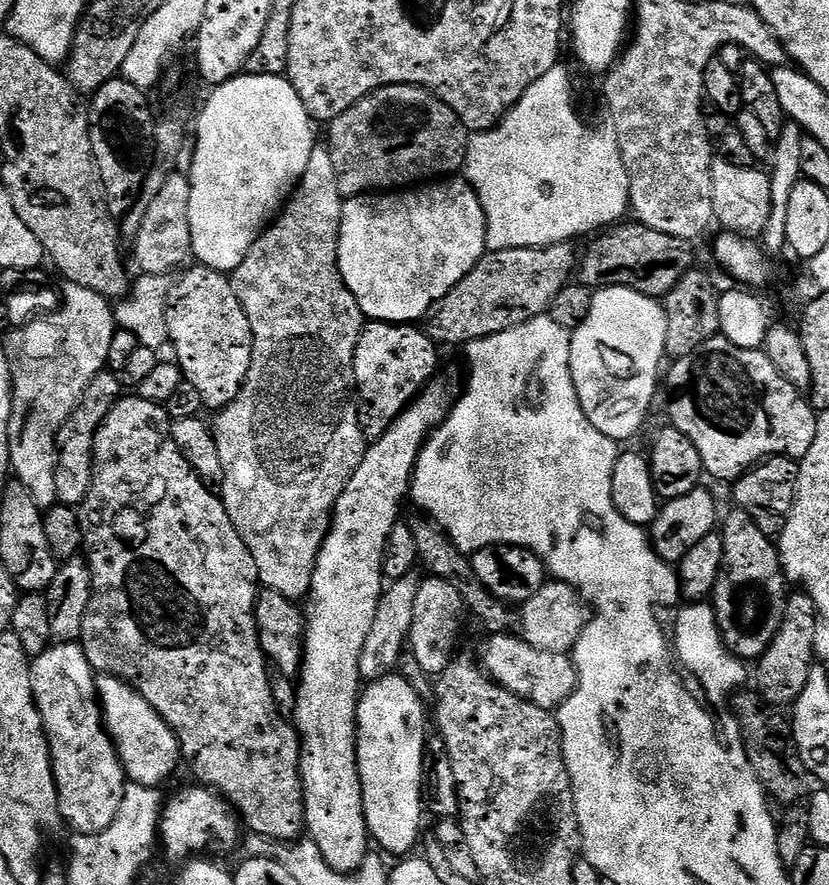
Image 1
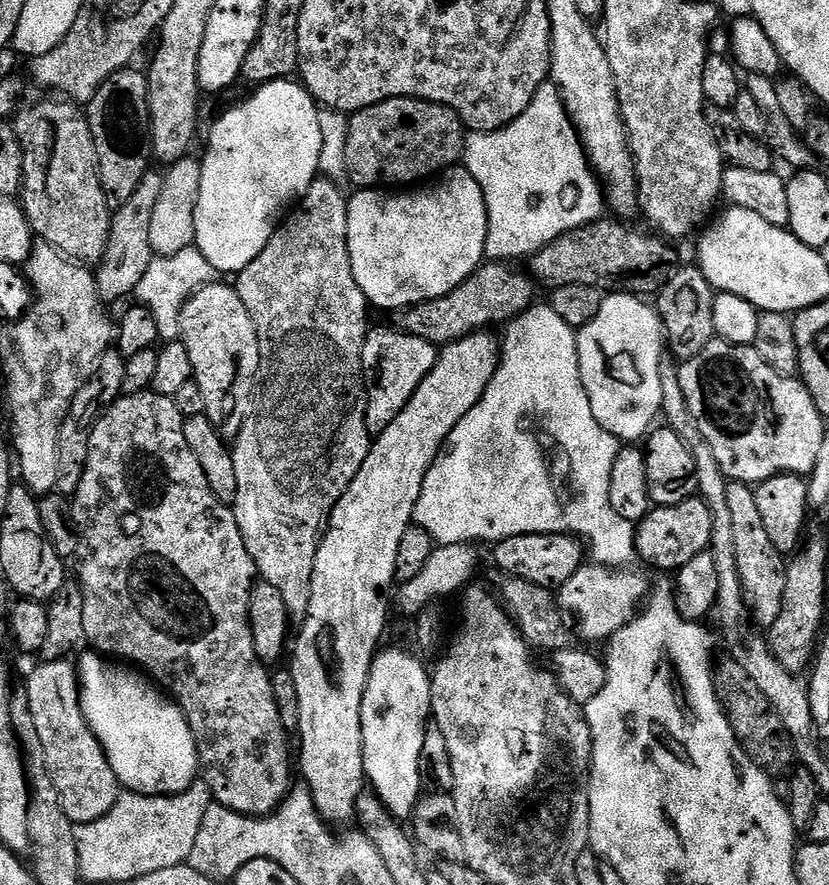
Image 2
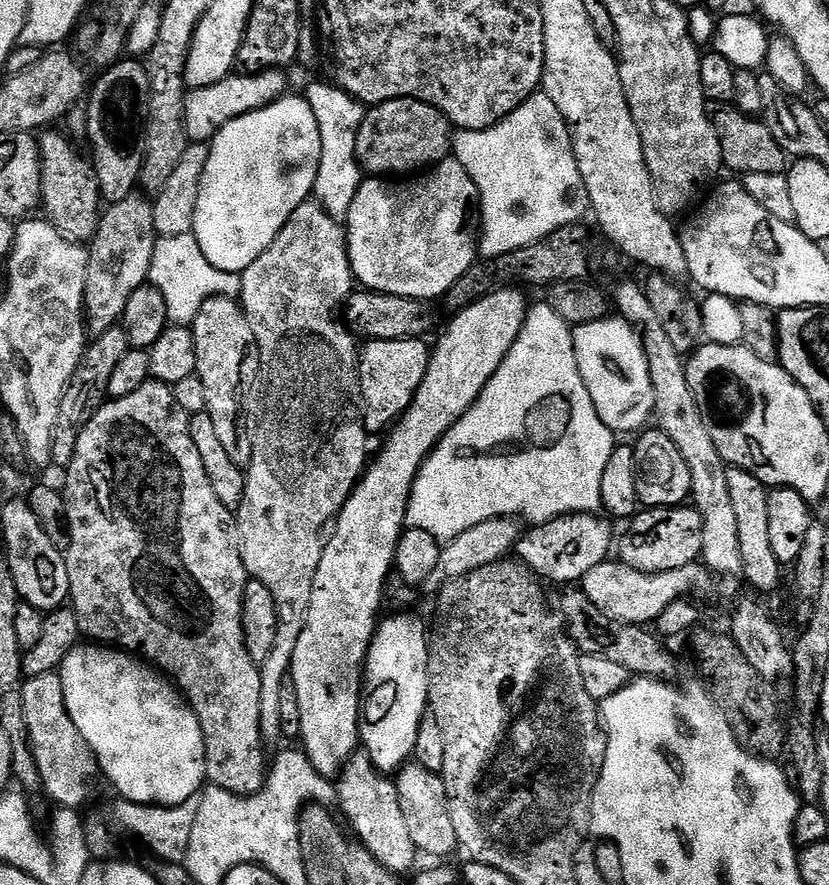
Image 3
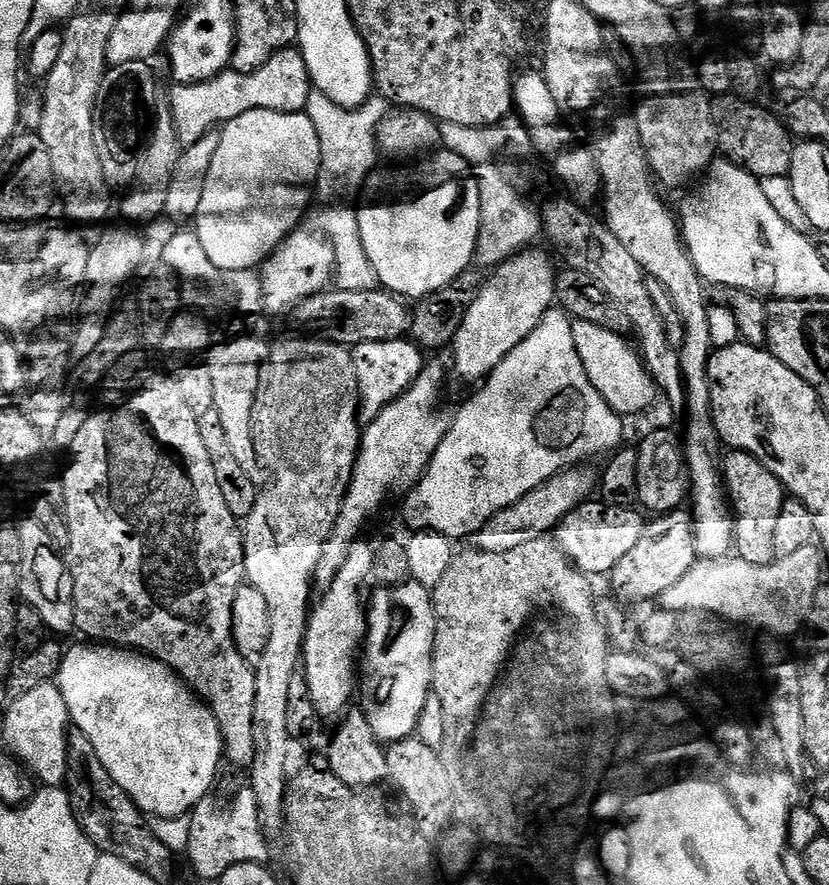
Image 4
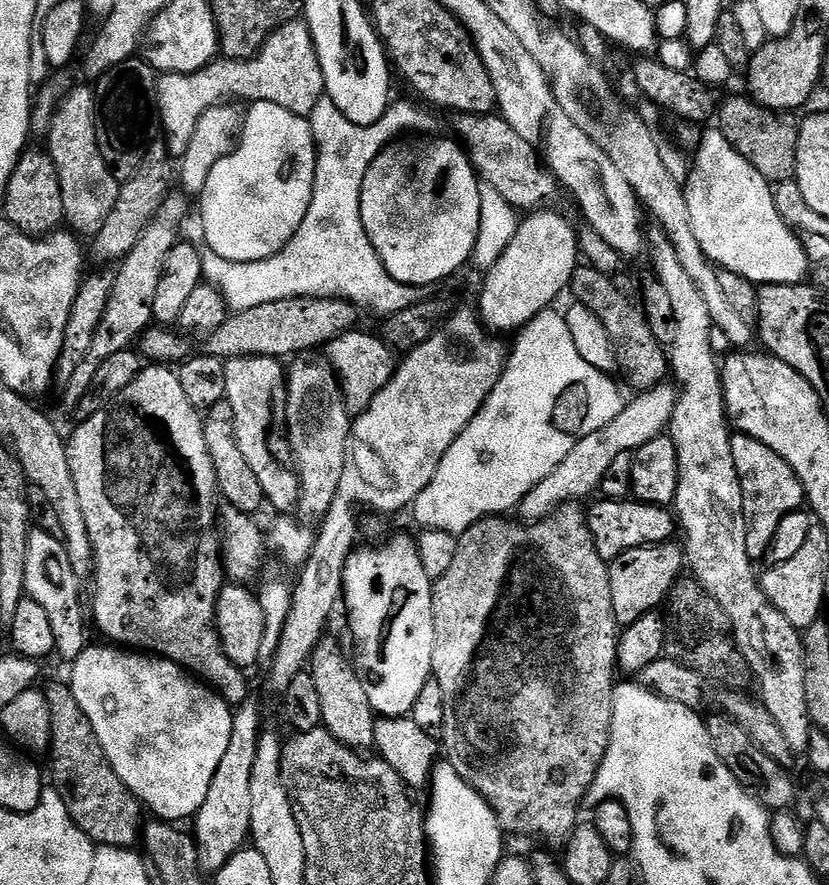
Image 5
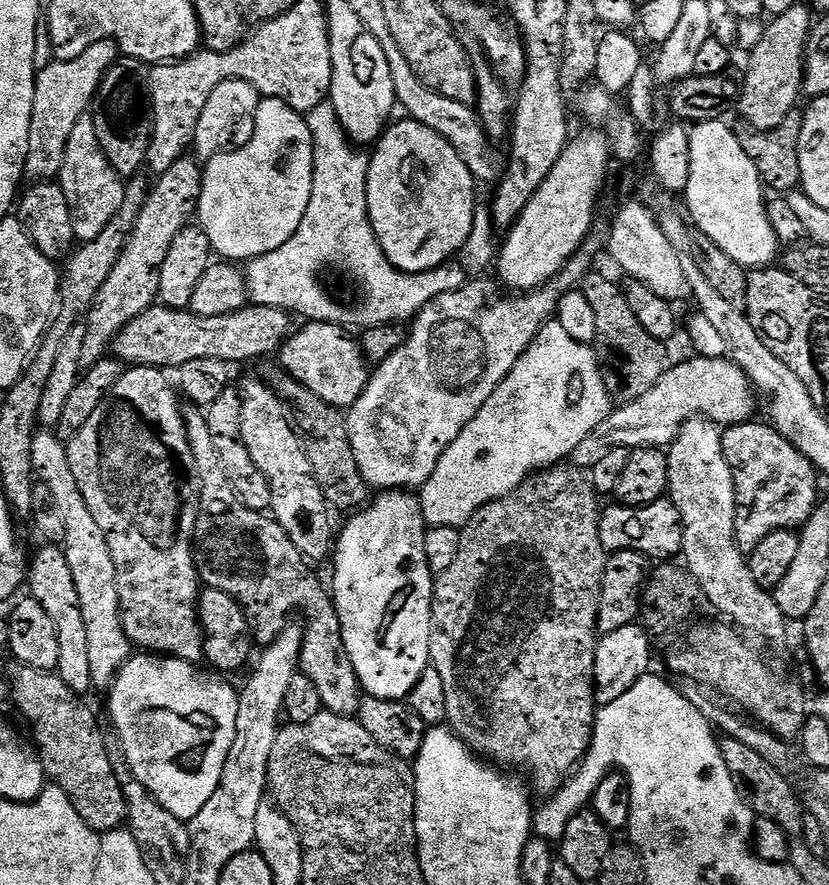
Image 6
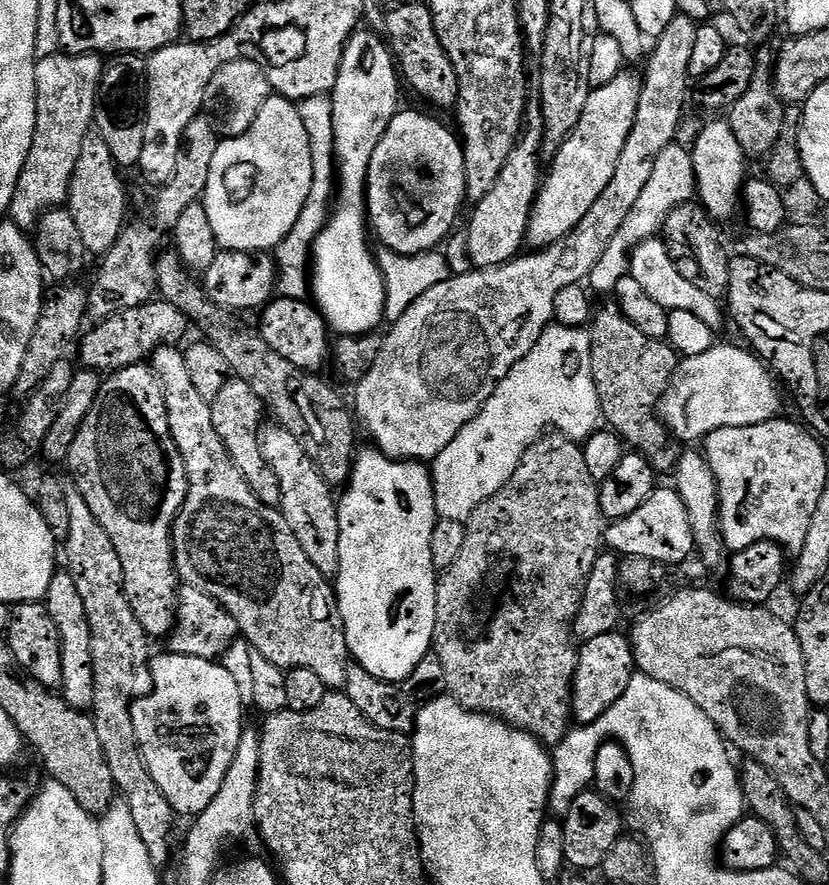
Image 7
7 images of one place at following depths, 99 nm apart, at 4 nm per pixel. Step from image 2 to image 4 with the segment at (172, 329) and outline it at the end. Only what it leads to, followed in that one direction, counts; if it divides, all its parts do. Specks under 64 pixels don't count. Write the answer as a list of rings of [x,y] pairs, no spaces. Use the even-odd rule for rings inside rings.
[[[195,231],[176,232],[165,242],[163,267],[180,281],[185,301],[193,300],[196,304],[221,304],[232,312],[261,311],[259,275],[252,270],[231,272],[214,266],[214,262],[206,258],[206,250],[202,250],[202,242],[196,237]]]

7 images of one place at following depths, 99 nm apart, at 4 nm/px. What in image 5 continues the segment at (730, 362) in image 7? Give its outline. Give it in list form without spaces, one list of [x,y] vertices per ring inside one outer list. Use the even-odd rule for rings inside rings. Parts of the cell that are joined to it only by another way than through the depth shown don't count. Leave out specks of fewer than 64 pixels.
[[[661,382],[655,388],[633,395],[636,397],[633,400],[631,397],[625,403],[622,414],[618,414],[614,422],[602,426],[602,430],[594,430],[594,434],[579,440],[574,450],[570,450],[570,454],[566,454],[566,458],[562,458],[562,462],[558,462],[558,466],[554,466],[554,470],[550,470],[550,474],[546,474],[546,478],[542,478],[542,482],[538,482],[538,486],[534,486],[534,490],[530,490],[526,498],[522,498],[518,506],[519,519],[524,522],[535,522],[546,518],[563,504],[583,501],[583,496],[595,493],[599,489],[602,474],[606,474],[607,467],[614,462],[614,458],[618,458],[618,454],[633,453],[646,442],[661,435],[671,425],[672,415],[676,409],[678,392],[671,383],[669,384]]]

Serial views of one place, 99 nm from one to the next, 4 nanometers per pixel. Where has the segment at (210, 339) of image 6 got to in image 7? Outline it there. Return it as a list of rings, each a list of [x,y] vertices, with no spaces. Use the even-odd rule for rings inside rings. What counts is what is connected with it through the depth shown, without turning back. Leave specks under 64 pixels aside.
[[[156,298],[134,310],[114,314],[92,327],[83,333],[78,344],[80,360],[84,363],[81,365],[90,372],[111,374],[145,363],[160,348],[179,345],[179,340],[190,329],[190,321],[174,305],[167,304],[162,298]]]

